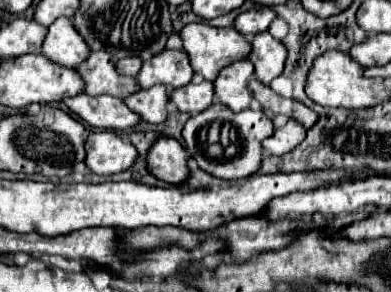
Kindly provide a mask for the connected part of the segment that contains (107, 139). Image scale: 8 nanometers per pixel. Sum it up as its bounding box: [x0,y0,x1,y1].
[84,130,136,176]

